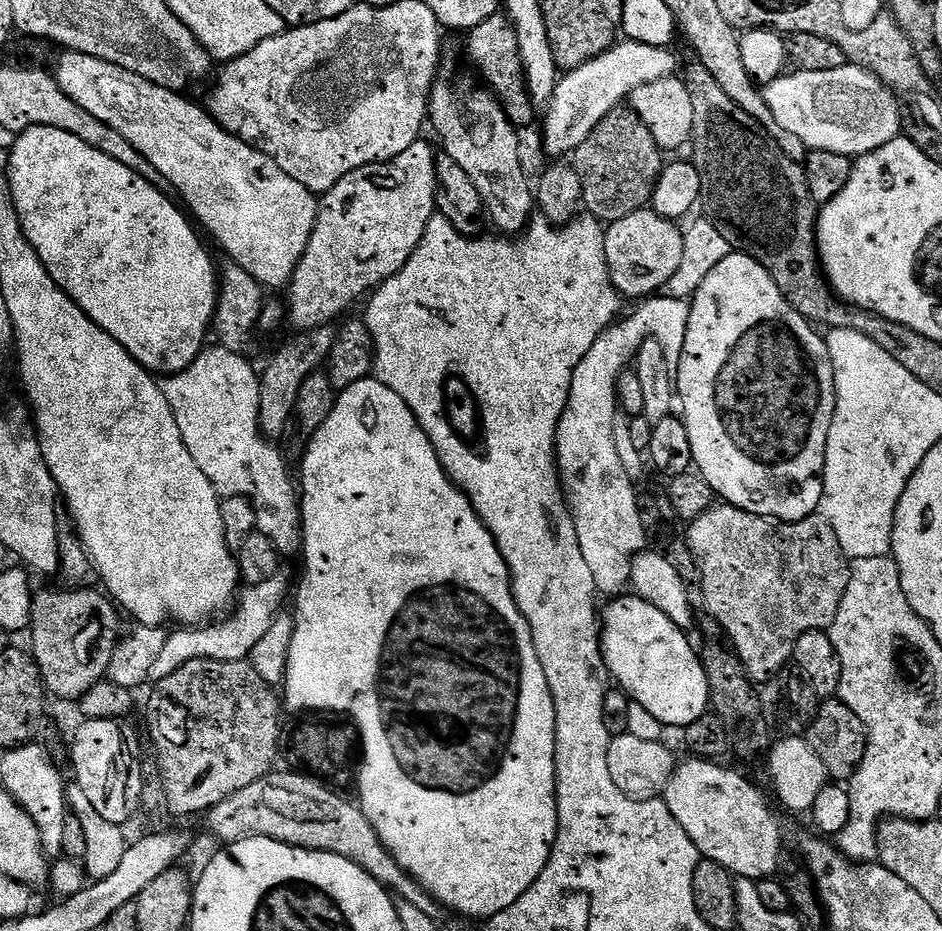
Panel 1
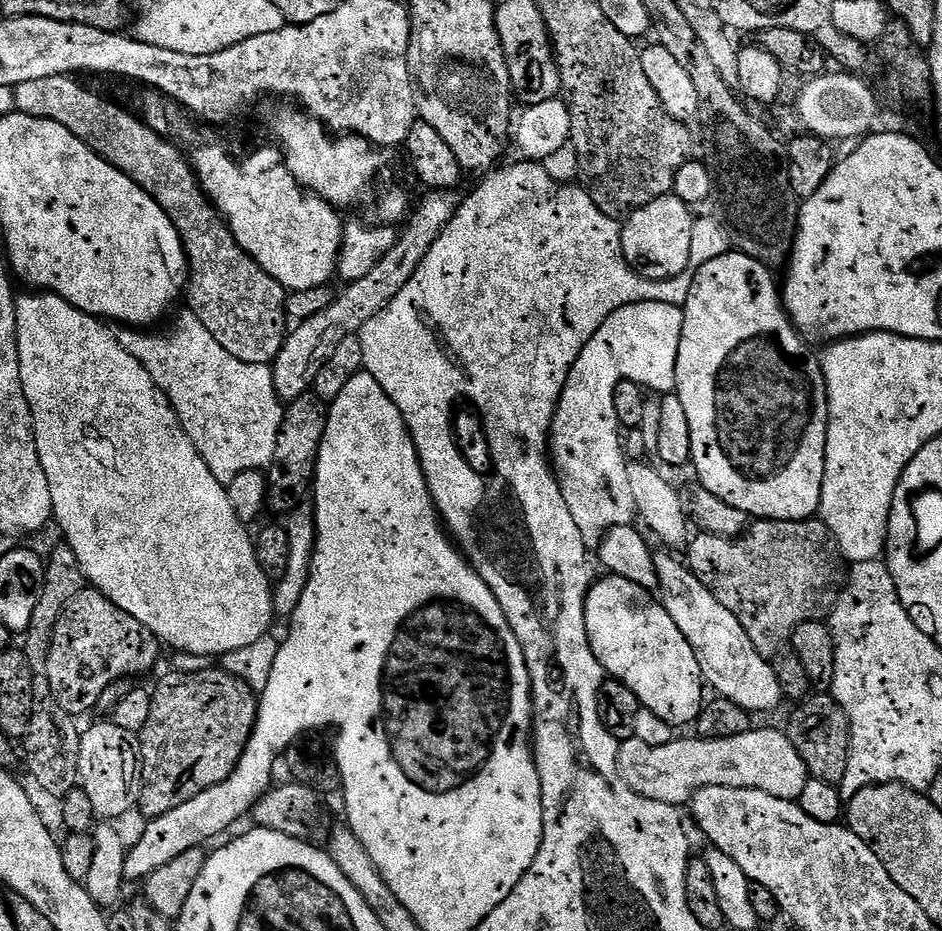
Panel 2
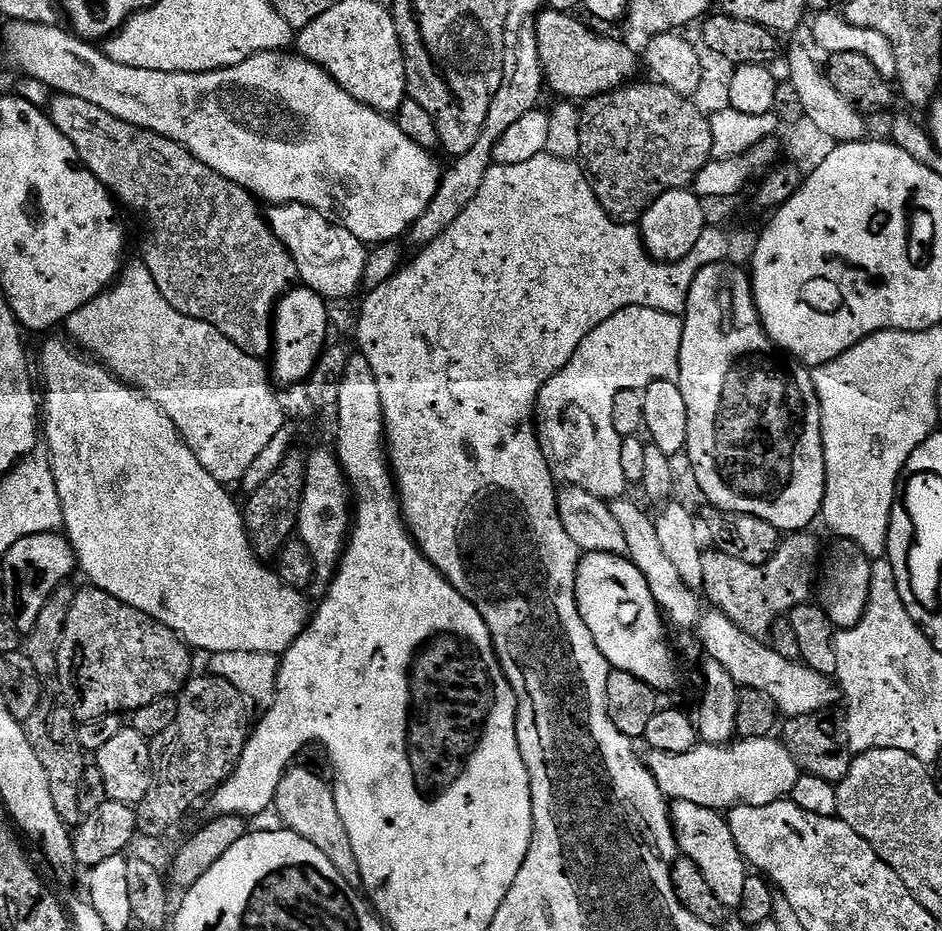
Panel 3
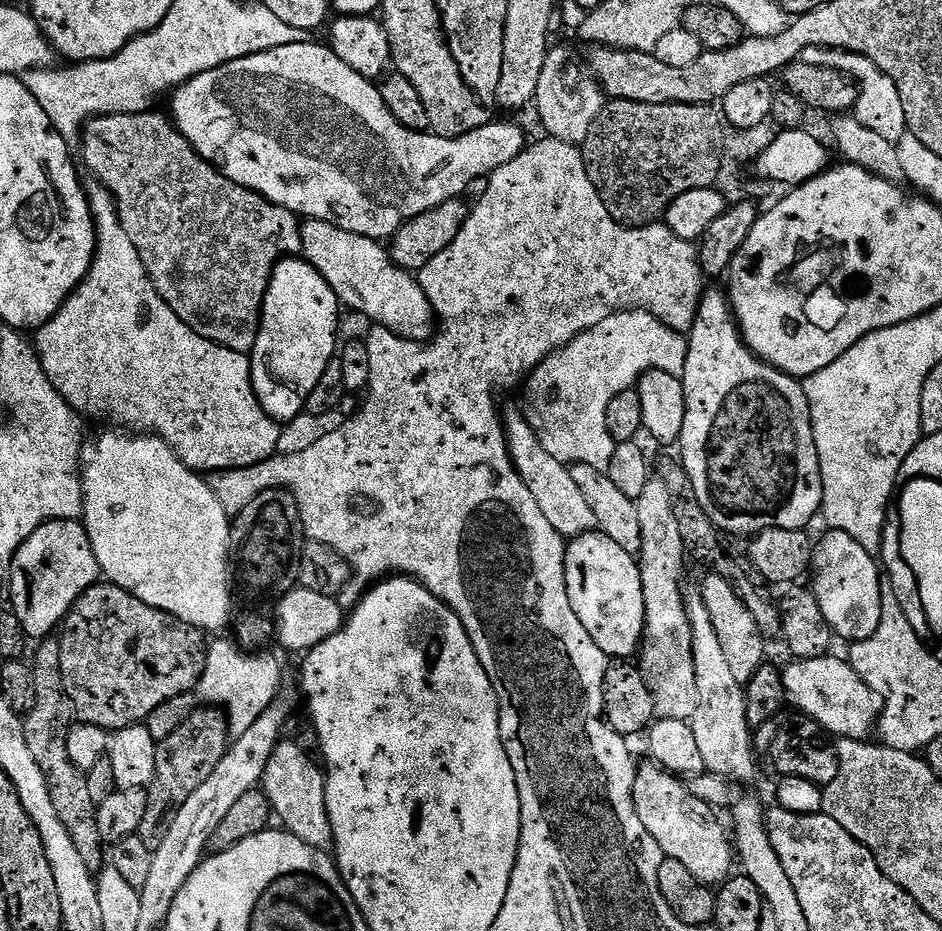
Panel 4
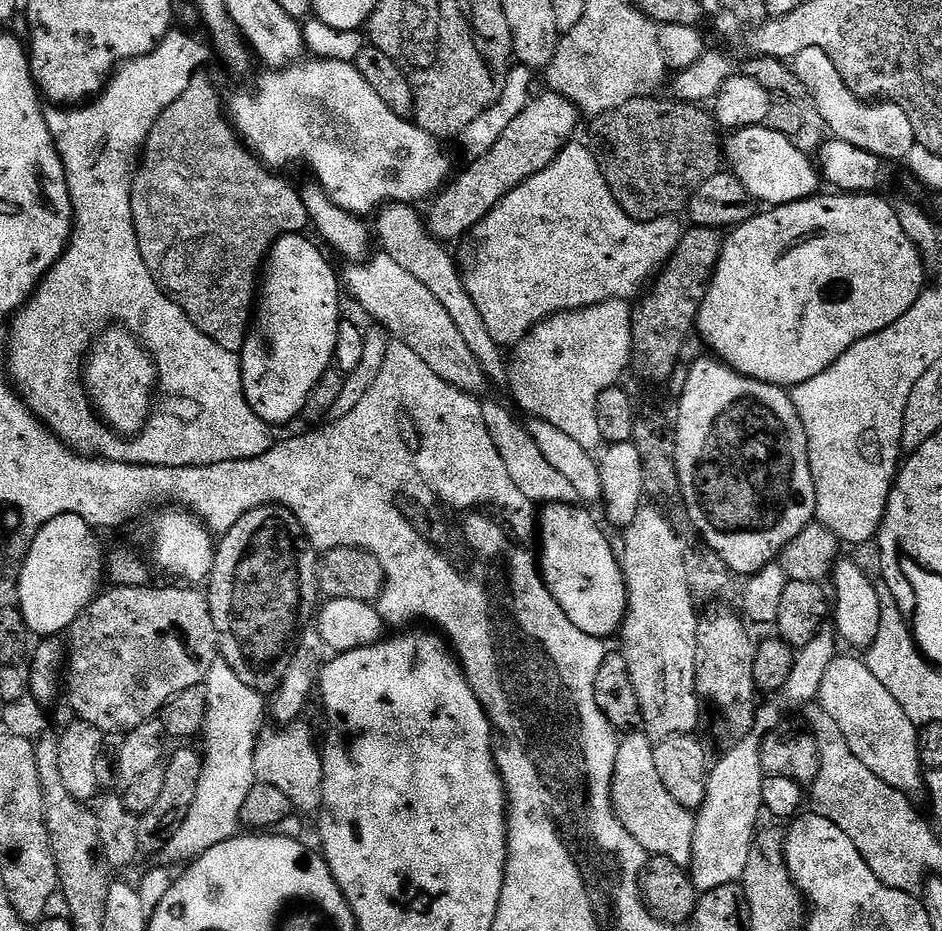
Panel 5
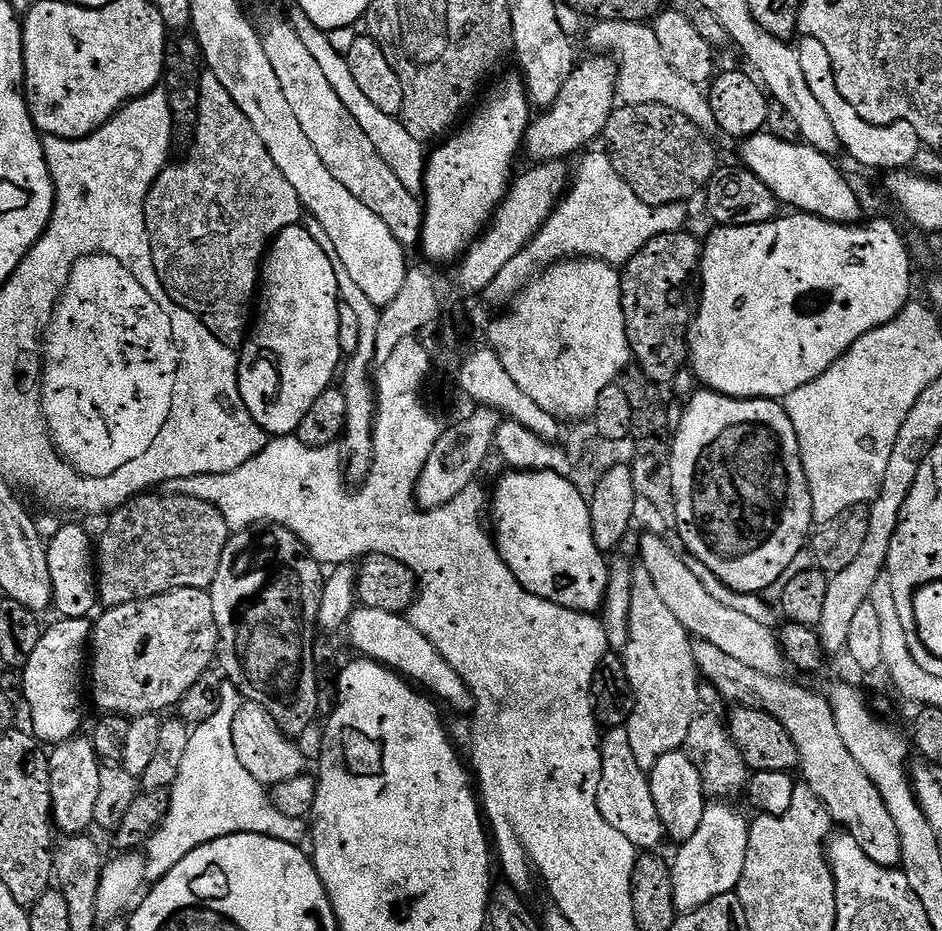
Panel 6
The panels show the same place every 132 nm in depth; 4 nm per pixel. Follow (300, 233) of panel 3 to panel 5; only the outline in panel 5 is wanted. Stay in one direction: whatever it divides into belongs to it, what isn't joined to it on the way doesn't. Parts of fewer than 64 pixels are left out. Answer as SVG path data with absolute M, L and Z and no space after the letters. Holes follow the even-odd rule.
M383 254L373 255L371 260L363 264L352 262L347 265L348 269L342 272L342 280L346 290L353 298L373 316L375 323L385 328L388 335L395 338L399 343L410 346L442 382L454 386L463 392L480 394L484 388L486 373L478 362L478 358L470 352L470 346L466 338L462 338L462 330L454 326L450 314L442 307L442 302L394 262L394 258Z

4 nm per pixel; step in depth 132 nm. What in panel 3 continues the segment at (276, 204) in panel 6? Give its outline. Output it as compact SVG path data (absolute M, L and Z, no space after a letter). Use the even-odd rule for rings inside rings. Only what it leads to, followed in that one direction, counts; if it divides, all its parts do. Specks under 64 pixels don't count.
M53 95L46 111L54 126L70 138L88 172L94 174L123 207L125 204L130 211L145 216L148 233L144 236L142 259L154 278L154 286L162 290L162 298L182 315L210 322L210 326L214 326L218 334L226 334L238 350L251 356L267 357L272 350L276 304L297 283L298 277L294 258L268 225L256 197L210 170L210 166L198 162L198 158L178 142L122 122L122 118L114 118L114 114L106 114L106 110L90 106L83 98Z

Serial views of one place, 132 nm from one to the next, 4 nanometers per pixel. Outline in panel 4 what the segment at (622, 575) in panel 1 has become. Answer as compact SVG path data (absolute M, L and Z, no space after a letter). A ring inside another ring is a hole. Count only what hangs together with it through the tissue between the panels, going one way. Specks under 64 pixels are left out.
M619 312L606 318L606 322L598 322L598 326L578 334L578 338L547 356L533 372L527 373L522 384L524 417L530 422L534 434L538 434L538 442L542 442L542 447L553 458L558 458L558 462L569 466L592 466L594 470L607 472L617 443L610 438L610 430L606 430L606 406L610 406L614 397L627 388L636 388L640 376L652 368L683 377L687 357L688 338L685 333L666 327L649 312Z

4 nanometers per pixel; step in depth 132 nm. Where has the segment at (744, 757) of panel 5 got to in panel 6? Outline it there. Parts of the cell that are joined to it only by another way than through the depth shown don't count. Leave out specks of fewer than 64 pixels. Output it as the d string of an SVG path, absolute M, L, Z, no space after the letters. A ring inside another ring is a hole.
M709 803L702 814L702 822L698 822L698 830L679 845L680 853L676 861L671 861L674 902L681 913L706 906L706 902L727 892L735 892L740 885L742 866L746 866L750 820L728 804L731 803Z

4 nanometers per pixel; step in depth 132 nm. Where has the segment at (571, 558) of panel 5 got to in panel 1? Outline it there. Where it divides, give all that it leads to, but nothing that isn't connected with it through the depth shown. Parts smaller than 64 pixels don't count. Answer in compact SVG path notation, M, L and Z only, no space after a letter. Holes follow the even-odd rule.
M620 594L609 599L608 604L603 605L602 619L599 621L600 653L604 655L604 667L609 677L613 676L620 691L628 695L633 704L650 710L658 722L662 722L669 729L683 730L688 728L698 718L706 715L710 708L708 698L708 679L704 673L704 665L701 664L697 649L692 649L688 641L689 633L683 628L674 626L662 610L650 606L640 596L635 594Z

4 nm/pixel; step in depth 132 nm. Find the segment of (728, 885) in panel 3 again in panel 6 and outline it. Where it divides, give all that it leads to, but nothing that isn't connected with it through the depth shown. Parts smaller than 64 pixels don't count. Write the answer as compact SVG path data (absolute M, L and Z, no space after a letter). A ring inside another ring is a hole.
M627 727L610 728L603 733L600 741L600 753L602 754L602 778L598 786L598 810L618 834L626 834L630 842L637 850L656 850L660 843L665 843L662 818L658 818L658 806L654 806L654 794L650 790L648 781L649 773L634 759L634 749L630 746Z

